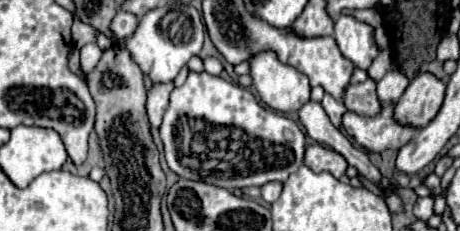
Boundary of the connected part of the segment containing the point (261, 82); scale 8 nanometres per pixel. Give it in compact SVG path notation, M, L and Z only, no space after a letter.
M261 50L249 58L253 86L259 98L279 112L295 112L309 102L309 80L289 64L283 64L273 50Z

